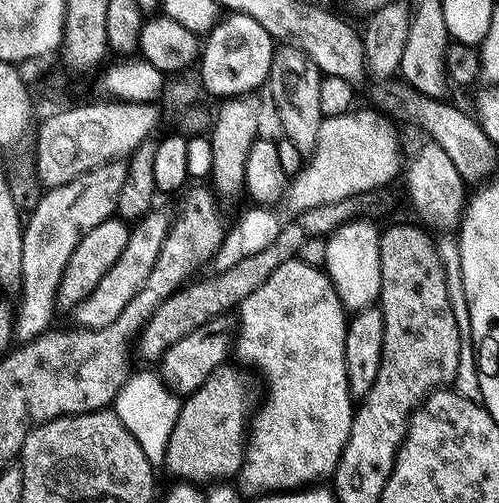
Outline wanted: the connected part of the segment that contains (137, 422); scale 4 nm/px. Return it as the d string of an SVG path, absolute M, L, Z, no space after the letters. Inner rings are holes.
M150 369L142 370L146 371L135 370L126 384L118 390L112 410L120 417L124 429L128 429L132 437L136 437L140 449L144 449L144 457L148 457L152 464L162 465L166 462L168 437L172 437L172 429L182 405L179 396L168 390L160 375Z

